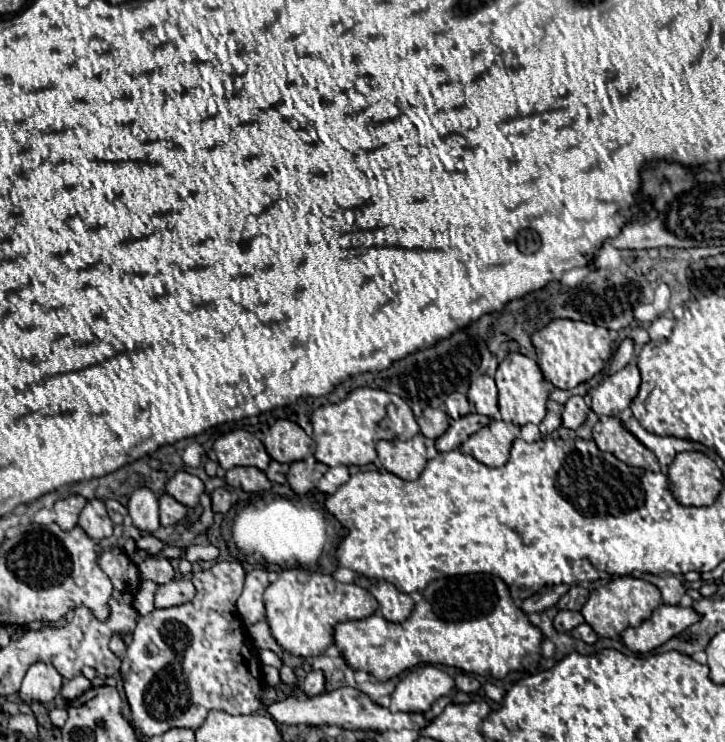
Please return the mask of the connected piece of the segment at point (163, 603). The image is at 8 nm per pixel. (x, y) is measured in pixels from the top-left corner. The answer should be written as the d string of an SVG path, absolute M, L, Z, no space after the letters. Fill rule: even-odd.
M177 578L161 584L155 592L155 608L171 608L189 602L195 596L195 586L191 580Z

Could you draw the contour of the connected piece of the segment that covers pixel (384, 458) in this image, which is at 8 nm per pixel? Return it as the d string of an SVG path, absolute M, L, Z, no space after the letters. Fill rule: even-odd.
M421 434L405 442L381 440L377 444L377 454L379 454L383 468L403 480L417 480L427 464L425 442Z

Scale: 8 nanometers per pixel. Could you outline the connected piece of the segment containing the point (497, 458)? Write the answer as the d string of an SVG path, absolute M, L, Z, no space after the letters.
M493 420L489 426L469 436L463 442L461 452L473 456L485 466L501 468L509 460L509 450L515 438L519 438L519 426L503 420Z

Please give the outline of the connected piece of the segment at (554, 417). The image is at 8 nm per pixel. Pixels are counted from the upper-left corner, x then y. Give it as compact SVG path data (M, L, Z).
M547 402L547 416L545 416L545 420L539 424L539 430L541 430L541 434L543 436L547 436L547 434L551 434L553 430L557 430L561 426L561 404L557 404L557 402Z

